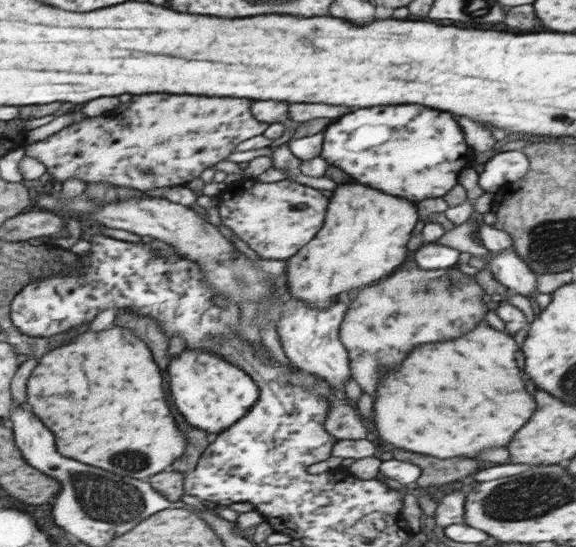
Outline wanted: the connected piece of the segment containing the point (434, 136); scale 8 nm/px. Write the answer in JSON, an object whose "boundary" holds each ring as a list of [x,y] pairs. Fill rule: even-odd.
{"boundary":[[[381,105],[353,111],[325,129],[322,149],[325,163],[341,167],[355,181],[409,201],[449,193],[458,184],[461,169],[473,160],[465,159],[467,153],[474,157],[451,113],[423,105]]]}

